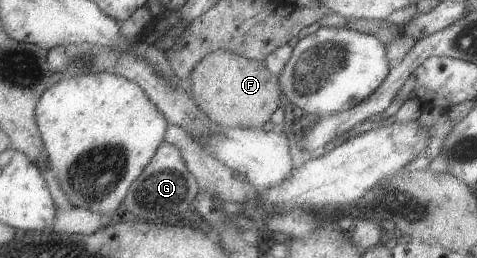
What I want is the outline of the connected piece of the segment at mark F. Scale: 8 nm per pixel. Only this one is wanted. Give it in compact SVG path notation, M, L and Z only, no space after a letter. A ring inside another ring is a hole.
M231 50L207 55L191 72L191 93L209 118L221 126L261 128L281 106L281 81L265 61L251 60Z

